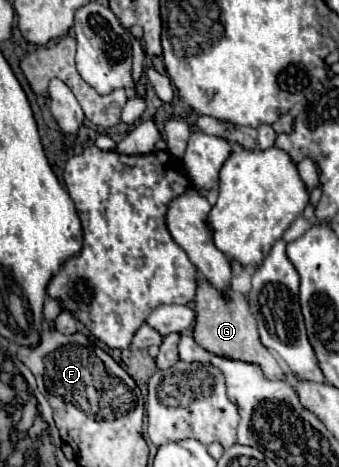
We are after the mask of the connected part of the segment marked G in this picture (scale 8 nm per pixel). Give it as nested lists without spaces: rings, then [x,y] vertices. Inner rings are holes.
[[[198,281],[198,291],[196,291],[196,325],[194,325],[194,331],[192,331],[194,341],[200,347],[204,347],[208,353],[212,353],[212,355],[258,365],[262,369],[264,377],[270,379],[270,381],[276,381],[276,379],[286,381],[286,369],[258,341],[258,327],[256,327],[256,321],[254,321],[252,313],[250,313],[248,301],[242,295],[234,293],[234,291],[230,291],[228,295],[230,295],[230,301],[226,301],[210,283]]]

